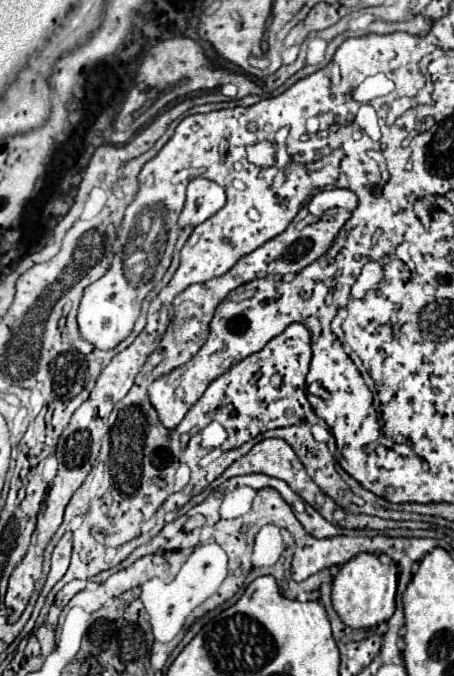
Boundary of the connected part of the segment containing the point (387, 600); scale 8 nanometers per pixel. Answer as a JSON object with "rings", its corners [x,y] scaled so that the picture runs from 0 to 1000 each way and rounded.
{"rings":[[[793,818],[784,824],[775,824],[767,833],[758,833],[744,845],[744,851],[736,854],[731,861],[729,888],[736,904],[744,907],[744,913],[775,930],[811,930],[824,928],[841,919],[855,919],[872,901],[868,883],[872,883],[877,865],[877,843],[868,833],[846,836],[833,821],[819,818]]]}

